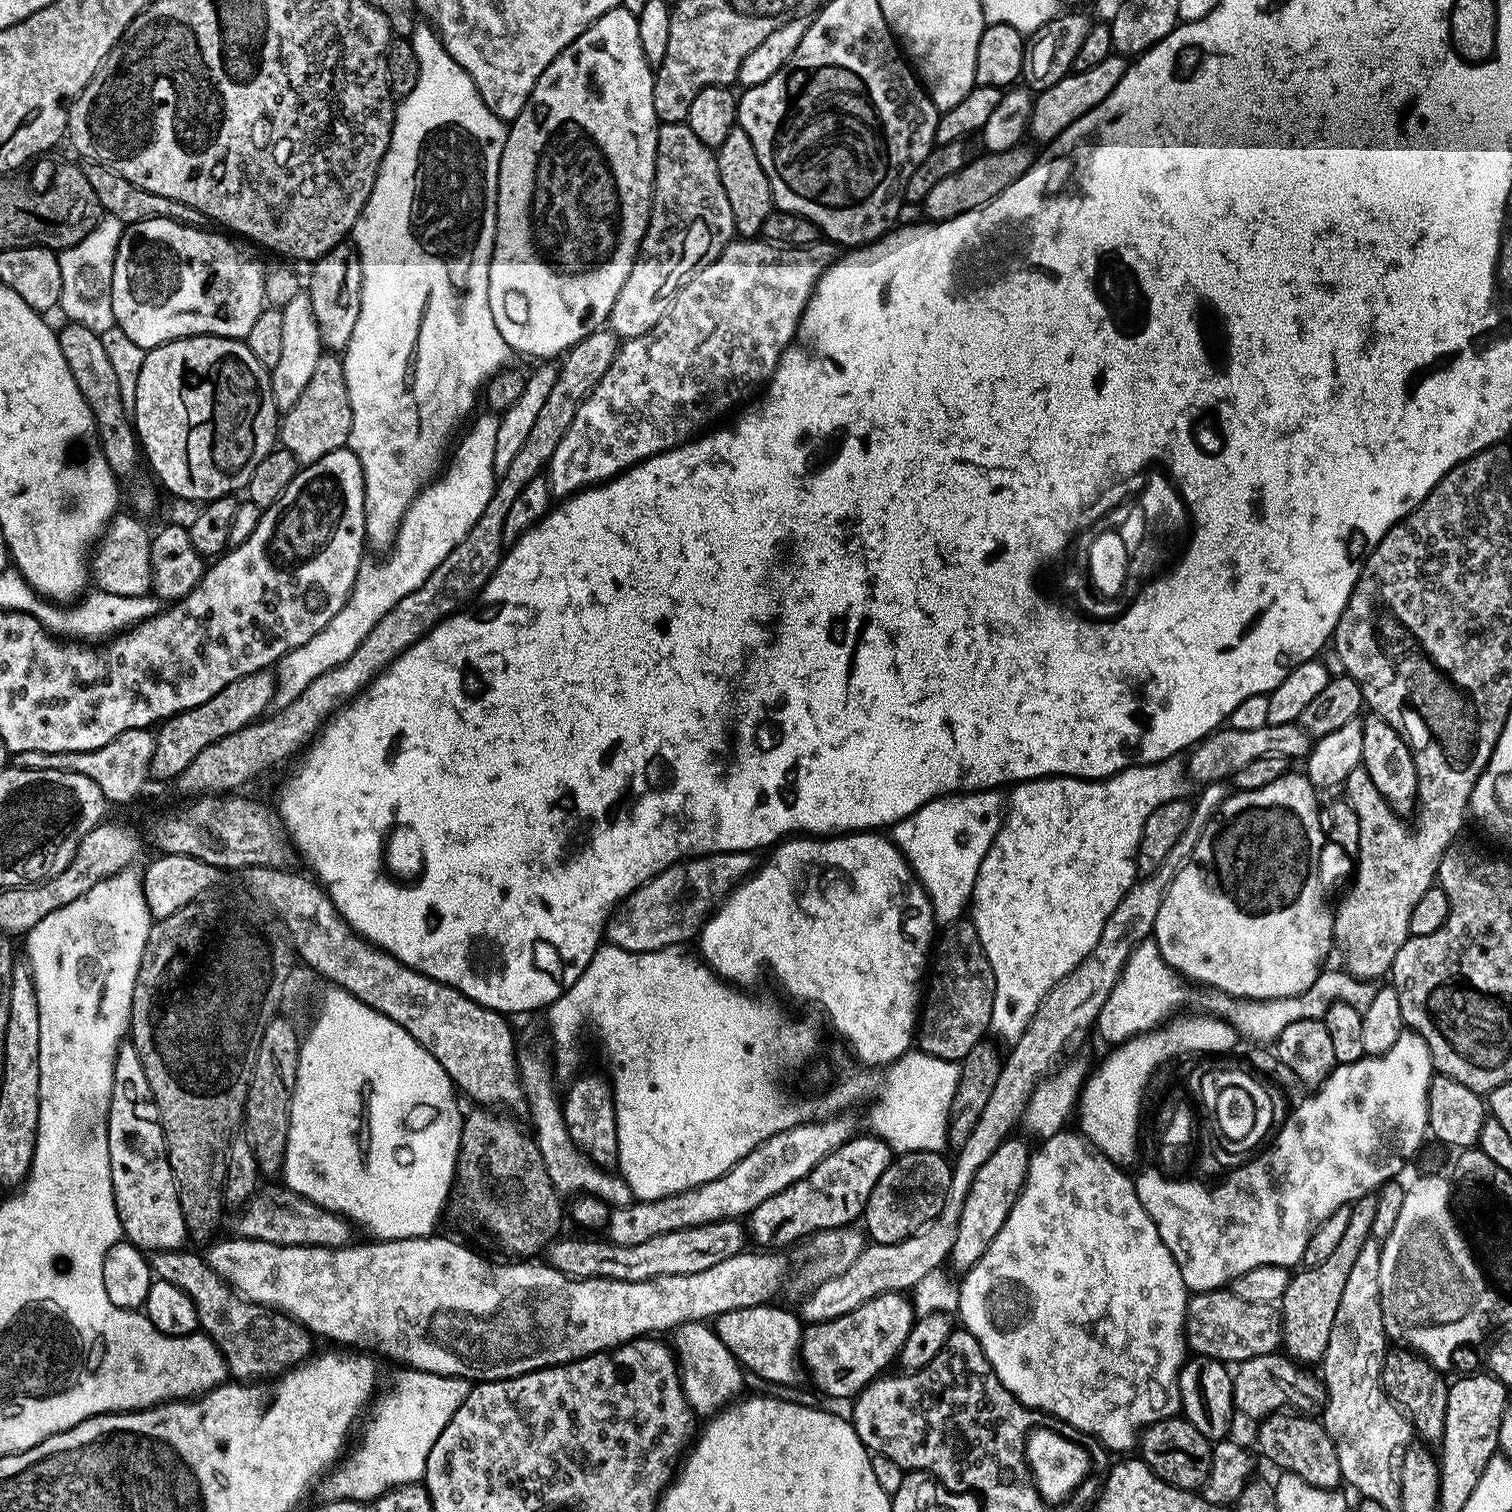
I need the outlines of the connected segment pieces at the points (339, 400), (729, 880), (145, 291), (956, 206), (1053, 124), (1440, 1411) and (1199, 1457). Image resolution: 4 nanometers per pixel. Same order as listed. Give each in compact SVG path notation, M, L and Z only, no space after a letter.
M321 354L314 366L314 375L310 382L306 382L306 390L298 394L298 402L294 402L279 421L279 443L294 454L297 465L303 466L318 462L318 458L345 447L351 429L352 411L343 359L336 354Z
M712 852L709 856L689 856L671 864L613 907L606 929L607 943L631 952L687 945L687 940L691 936L693 939L708 917L724 903L724 897L757 871L756 858L751 852Z
M150 218L125 227L114 258L112 305L116 328L124 331L125 338L133 340L140 350L181 340L183 336L229 336L231 340L244 340L258 314L264 311L265 265L239 256L227 235L208 231L207 227L192 228L166 218Z
M1017 146L1001 152L988 152L977 160L976 157L969 159L962 170L950 174L950 178L942 178L942 182L938 182L938 186L934 186L934 190L930 190L930 194L926 194L926 198L922 201L922 208L928 215L925 217L932 222L949 220L966 210L980 208L986 202L990 202L1002 190L1006 190L1010 182L1022 178L1022 174L1030 170L1034 155L1032 156L1030 149L1024 147Z
M1122 55L1107 56L1098 66L1090 66L1085 72L1071 71L1063 76L1054 86L1039 93L1032 102L1032 117L1028 119L1028 132L1036 140L1051 142L1062 130L1066 130L1078 118L1082 118L1090 110L1097 108L1101 102L1118 86L1124 77L1126 60Z
M1404 1346L1385 1351L1384 1365L1380 1371L1380 1383L1384 1385L1384 1393L1407 1416L1415 1435L1425 1436L1429 1440L1425 1441L1432 1446L1439 1445L1444 1438L1446 1402L1450 1387L1449 1381L1444 1381L1444 1375L1445 1373L1435 1368L1430 1361Z
M1175 1416L1159 1420L1144 1429L1138 1441L1138 1452L1158 1478L1174 1485L1175 1488L1200 1490L1210 1474L1212 1445L1213 1443L1204 1434L1199 1433L1189 1420L1183 1416Z

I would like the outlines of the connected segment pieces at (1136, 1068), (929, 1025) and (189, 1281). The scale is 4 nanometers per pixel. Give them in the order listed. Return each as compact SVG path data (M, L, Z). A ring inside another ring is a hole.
M1197 1014L1198 1016L1177 1015L1159 1027L1145 1035L1132 1036L1124 1043L1117 1044L1111 1049L1112 1053L1100 1064L1096 1073L1085 1079L1078 1093L1078 1113L1080 1112L1079 1131L1084 1139L1092 1143L1092 1147L1099 1150L1107 1160L1115 1164L1128 1166L1128 1163L1136 1156L1136 1139L1140 1136L1140 1103L1144 1100L1144 1091L1152 1080L1156 1068L1163 1066L1167 1060L1175 1056L1191 1054L1217 1054L1216 1052L1228 1052L1238 1043L1238 1035L1226 1021L1218 1020L1209 1014Z
M968 918L944 924L934 952L914 1040L919 1051L927 1056L959 1062L989 1035L996 989L994 970L988 961L985 941Z
M162 1250L150 1256L150 1267L159 1279L178 1286L194 1302L198 1328L211 1338L228 1363L228 1375L240 1382L260 1382L304 1363L313 1355L314 1337L285 1312L241 1300L229 1284L208 1268L203 1255L189 1250Z

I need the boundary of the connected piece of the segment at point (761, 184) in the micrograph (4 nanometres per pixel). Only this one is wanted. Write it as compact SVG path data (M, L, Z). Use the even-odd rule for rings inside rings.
M739 126L726 134L726 142L715 149L718 162L718 174L722 178L722 190L726 190L726 199L730 202L730 214L734 214L735 235L740 238L756 238L764 231L766 218L774 211L770 182L762 162L758 162L758 150L750 142L750 134Z

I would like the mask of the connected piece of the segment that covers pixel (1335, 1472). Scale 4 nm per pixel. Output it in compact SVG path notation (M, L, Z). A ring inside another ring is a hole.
M1288 1410L1273 1412L1271 1416L1265 1416L1259 1421L1257 1445L1258 1451L1260 1450L1270 1463L1280 1468L1279 1471L1298 1474L1300 1478L1319 1488L1336 1488L1341 1485L1342 1474L1340 1462L1334 1450L1334 1442L1319 1419L1311 1420L1308 1416L1291 1416Z

